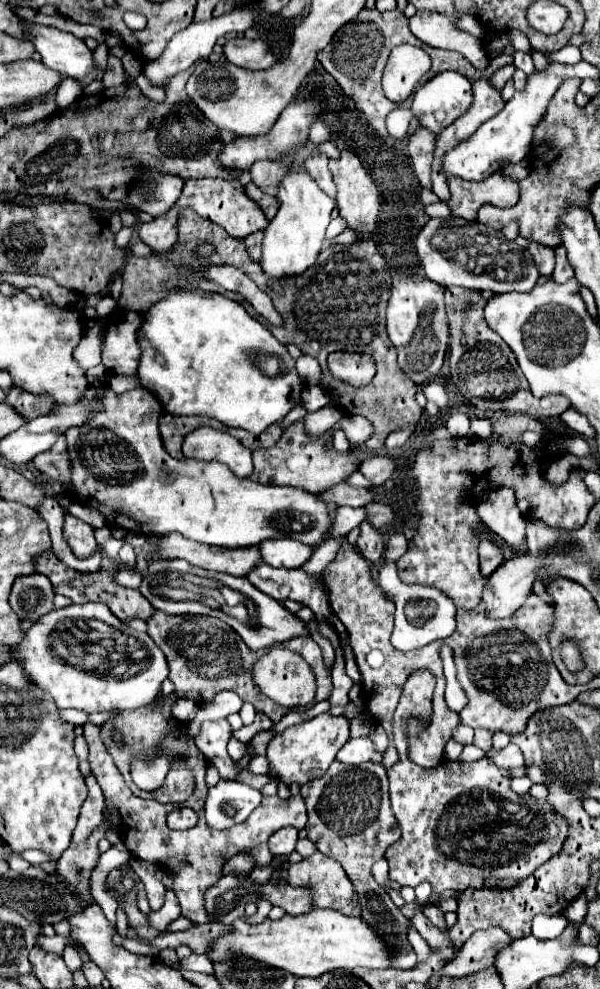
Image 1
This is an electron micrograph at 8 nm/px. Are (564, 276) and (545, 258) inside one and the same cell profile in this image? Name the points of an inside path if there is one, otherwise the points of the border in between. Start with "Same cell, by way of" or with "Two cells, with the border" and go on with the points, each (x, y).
Two cells, with the border (550, 276), (553, 274), (554, 266), (556, 265), (555, 248)

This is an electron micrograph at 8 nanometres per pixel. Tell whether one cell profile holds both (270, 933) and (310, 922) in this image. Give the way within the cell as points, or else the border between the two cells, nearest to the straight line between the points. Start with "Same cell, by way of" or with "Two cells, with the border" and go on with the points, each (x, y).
Same cell, by way of (290, 926)

